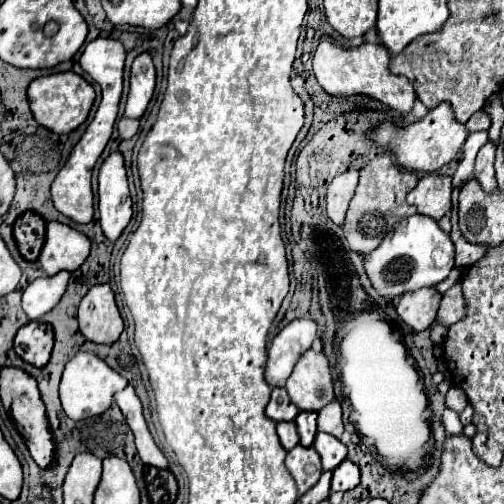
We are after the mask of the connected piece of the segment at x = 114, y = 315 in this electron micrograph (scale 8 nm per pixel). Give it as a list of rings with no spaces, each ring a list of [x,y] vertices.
[[[97,284],[83,296],[79,304],[79,330],[87,340],[97,344],[113,344],[123,332],[123,318],[119,316],[113,290],[109,284]]]

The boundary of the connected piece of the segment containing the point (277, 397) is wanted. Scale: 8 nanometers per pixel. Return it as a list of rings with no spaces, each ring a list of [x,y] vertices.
[[[273,388],[271,400],[267,404],[267,416],[275,422],[283,422],[283,420],[295,420],[295,416],[299,414],[299,408],[289,400],[285,388]]]

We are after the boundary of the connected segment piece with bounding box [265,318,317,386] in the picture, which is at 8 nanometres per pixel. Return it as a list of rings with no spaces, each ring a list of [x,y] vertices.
[[[297,318],[289,322],[271,342],[269,366],[265,366],[265,380],[269,386],[283,386],[291,376],[299,356],[311,348],[317,338],[317,324],[311,318]]]

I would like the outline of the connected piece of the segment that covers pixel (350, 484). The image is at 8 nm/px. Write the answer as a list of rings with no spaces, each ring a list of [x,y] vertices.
[[[343,460],[335,470],[333,470],[333,480],[331,480],[331,490],[351,490],[359,484],[359,466],[355,466],[351,460]]]

